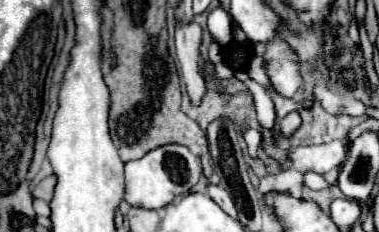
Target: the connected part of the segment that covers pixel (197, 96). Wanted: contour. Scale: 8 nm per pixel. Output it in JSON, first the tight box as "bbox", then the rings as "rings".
{"bbox":[175,23,207,105],"rings":[[[191,23],[187,27],[179,25],[175,31],[175,47],[177,47],[177,59],[181,65],[181,79],[185,83],[187,95],[191,99],[191,105],[199,105],[201,99],[207,93],[207,79],[201,69],[201,37],[203,29],[197,23]]]}

